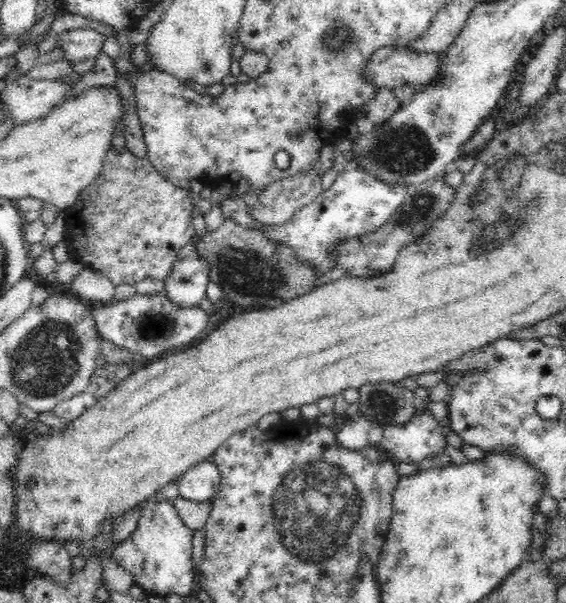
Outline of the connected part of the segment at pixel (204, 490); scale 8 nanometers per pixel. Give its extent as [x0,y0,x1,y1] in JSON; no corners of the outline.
[178,460,220,501]

